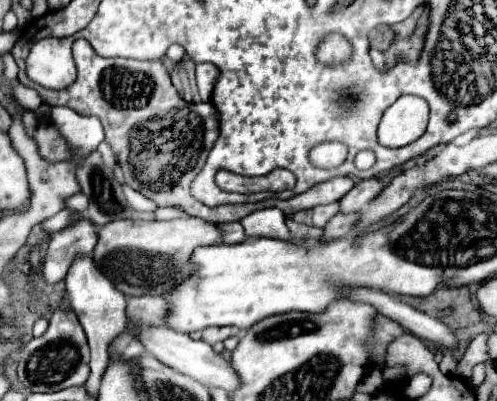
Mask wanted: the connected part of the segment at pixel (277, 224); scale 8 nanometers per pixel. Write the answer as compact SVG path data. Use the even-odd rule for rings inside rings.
M264 208L248 214L240 220L246 236L266 236L278 240L292 240L292 234L286 228L286 218L278 208Z

